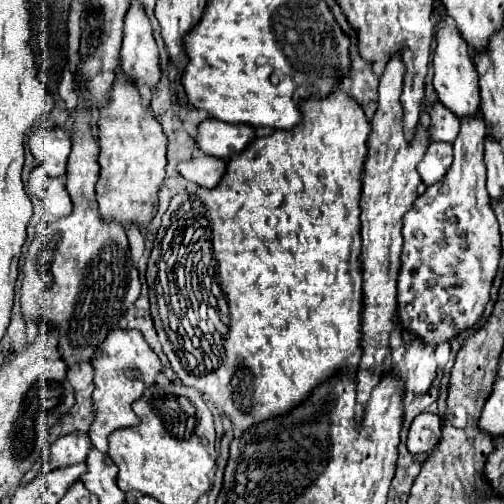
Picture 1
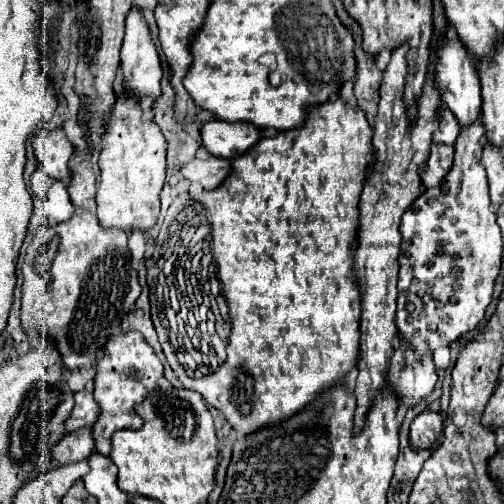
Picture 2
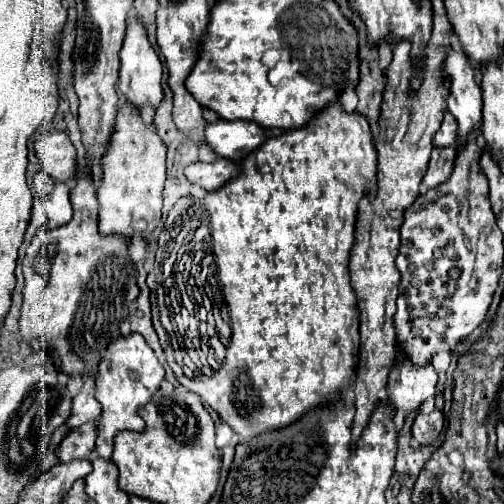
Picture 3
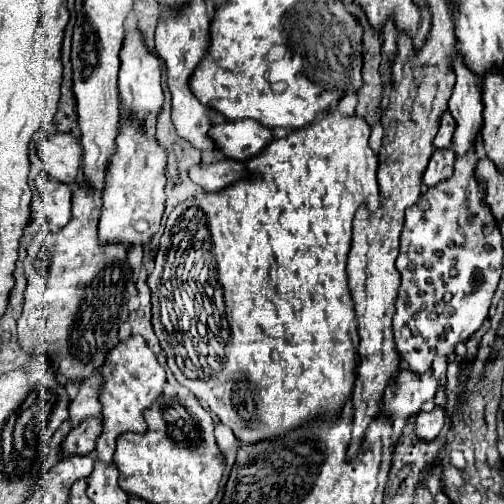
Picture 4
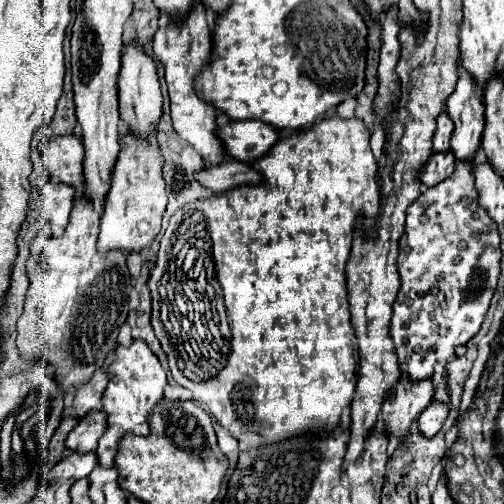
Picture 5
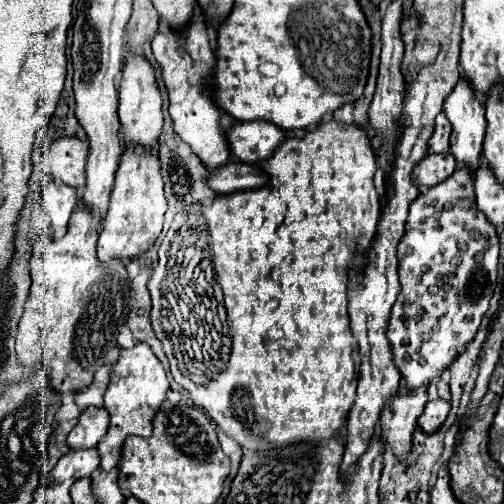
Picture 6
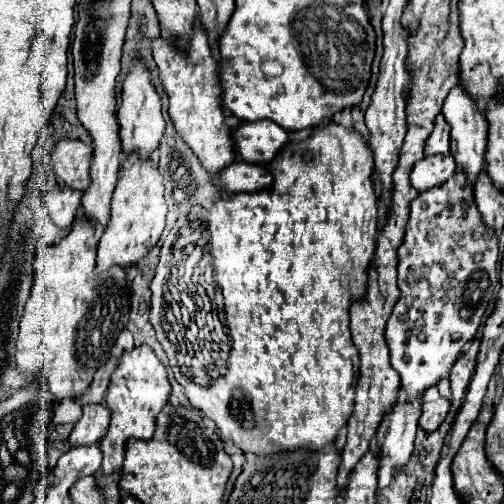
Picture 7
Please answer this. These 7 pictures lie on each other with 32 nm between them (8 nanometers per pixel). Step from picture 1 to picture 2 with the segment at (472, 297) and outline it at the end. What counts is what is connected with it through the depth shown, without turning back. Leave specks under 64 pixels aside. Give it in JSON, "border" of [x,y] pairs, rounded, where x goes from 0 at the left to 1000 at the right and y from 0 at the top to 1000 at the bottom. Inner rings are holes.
{"border":[[[944,242],[937,254],[921,254],[921,262],[913,262],[905,286],[901,286],[901,325],[889,341],[889,349],[877,357],[877,365],[849,373],[841,385],[833,385],[821,405],[810,413],[810,421],[798,429],[798,500],[794,500],[794,552],[790,552],[790,619],[786,619],[786,647],[790,647],[790,663],[798,671],[806,671],[829,698],[861,698],[873,687],[893,687],[901,683],[913,667],[921,667],[925,659],[940,655],[952,635],[960,631],[964,607],[976,595],[976,571],[980,571],[980,556],[992,540],[992,520],[996,520],[996,468],[992,468],[992,448],[984,444],[984,425],[976,417],[972,405],[972,389],[968,389],[968,361],[964,361],[964,341],[960,329],[952,325],[952,310],[956,310],[956,274],[960,274],[960,250],[956,242]]]}

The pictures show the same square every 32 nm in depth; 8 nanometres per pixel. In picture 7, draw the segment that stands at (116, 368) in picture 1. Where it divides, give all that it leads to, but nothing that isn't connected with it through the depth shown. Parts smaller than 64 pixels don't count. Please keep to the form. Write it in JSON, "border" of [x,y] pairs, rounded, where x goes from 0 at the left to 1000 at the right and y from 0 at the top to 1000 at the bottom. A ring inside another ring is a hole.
{"border":[[[282,683],[282,687],[270,687],[254,698],[242,698],[234,726],[222,738],[218,766],[214,766],[214,778],[210,778],[210,790],[206,790],[210,810],[222,821],[218,849],[214,849],[210,865],[198,873],[198,893],[202,893],[202,905],[206,905],[202,909],[206,940],[222,940],[222,937],[242,933],[246,885],[250,885],[254,869],[262,869],[262,865],[282,869],[282,873],[302,869],[310,821],[325,810],[325,802],[333,802],[337,774],[341,774],[341,766],[333,758],[329,730],[317,722],[317,714],[302,698],[302,690]]]}

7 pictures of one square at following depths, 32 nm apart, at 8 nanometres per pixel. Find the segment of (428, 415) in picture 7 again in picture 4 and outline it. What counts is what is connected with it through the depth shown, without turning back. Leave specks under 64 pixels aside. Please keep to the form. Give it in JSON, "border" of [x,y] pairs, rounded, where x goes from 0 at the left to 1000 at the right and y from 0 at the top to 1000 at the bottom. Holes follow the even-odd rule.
{"border":[[[861,810],[857,817],[833,817],[825,825],[825,869],[829,873],[861,873],[885,833],[885,817],[881,810]]]}

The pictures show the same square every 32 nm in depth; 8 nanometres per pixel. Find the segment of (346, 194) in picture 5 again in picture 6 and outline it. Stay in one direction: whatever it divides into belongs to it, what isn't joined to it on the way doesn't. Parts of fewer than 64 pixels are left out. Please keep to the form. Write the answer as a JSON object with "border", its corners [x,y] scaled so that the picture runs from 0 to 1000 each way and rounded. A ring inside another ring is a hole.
{"border":[[[651,238],[651,242],[631,246],[623,258],[611,258],[611,266],[607,266],[603,274],[567,274],[563,286],[556,286],[556,294],[548,294],[548,310],[540,310],[540,317],[524,317],[524,325],[516,325],[516,333],[524,333],[524,341],[532,341],[532,349],[540,349],[540,365],[532,365],[532,373],[516,373],[516,381],[460,381],[460,385],[440,385],[440,389],[429,389],[429,397],[421,397],[421,405],[413,405],[413,409],[397,405],[397,421],[401,421],[397,429],[401,429],[401,440],[405,440],[405,444],[397,444],[397,464],[393,464],[393,468],[389,468],[389,460],[381,460],[381,456],[373,460],[373,468],[357,460],[357,452],[361,452],[361,433],[369,433],[369,429],[365,429],[369,421],[361,421],[361,425],[353,425],[353,433],[345,433],[345,440],[341,440],[333,464],[325,468],[325,476],[321,476],[321,484],[317,484],[317,496],[313,496],[313,528],[306,532],[306,544],[302,544],[298,560],[294,560],[294,575],[298,575],[298,583],[302,583],[302,627],[298,627],[298,631],[302,631],[302,651],[306,651],[306,659],[310,659],[310,671],[321,679],[321,690],[325,690],[325,698],[329,698],[329,706],[333,706],[337,738],[341,738],[345,754],[349,754],[361,770],[369,770],[369,774],[377,778],[381,798],[401,802],[401,806],[409,810],[413,825],[417,825],[456,869],[464,869],[480,889],[492,889],[492,893],[536,893],[536,889],[556,889],[560,881],[567,885],[567,881],[583,881],[583,877],[599,877],[599,873],[635,881],[643,869],[655,873],[655,869],[675,853],[675,845],[679,845],[687,821],[690,821],[694,810],[698,810],[702,786],[706,786],[706,758],[710,758],[714,710],[710,710],[706,671],[698,667],[694,631],[690,631],[690,532],[694,532],[694,524],[702,524],[702,520],[710,516],[706,492],[718,492],[718,496],[722,496],[722,492],[734,488],[734,480],[738,480],[738,472],[742,472],[742,460],[746,460],[746,440],[750,440],[750,433],[754,433],[754,389],[750,389],[746,369],[742,369],[742,345],[746,345],[746,337],[750,337],[750,333],[746,333],[746,313],[742,313],[742,302],[738,302],[738,290],[734,290],[734,278],[730,278],[726,262],[722,262],[706,242],[698,242],[698,246],[679,246],[679,242],[671,242],[671,238]],[[365,472],[373,472],[373,476],[409,476],[409,484],[397,484],[397,492],[385,488],[385,500],[377,496],[377,508],[409,508],[409,512],[413,512],[413,516],[401,516],[401,520],[385,532],[381,544],[369,540],[369,532],[373,532],[369,524],[349,524],[349,520],[345,520],[345,476],[365,476]]]}

